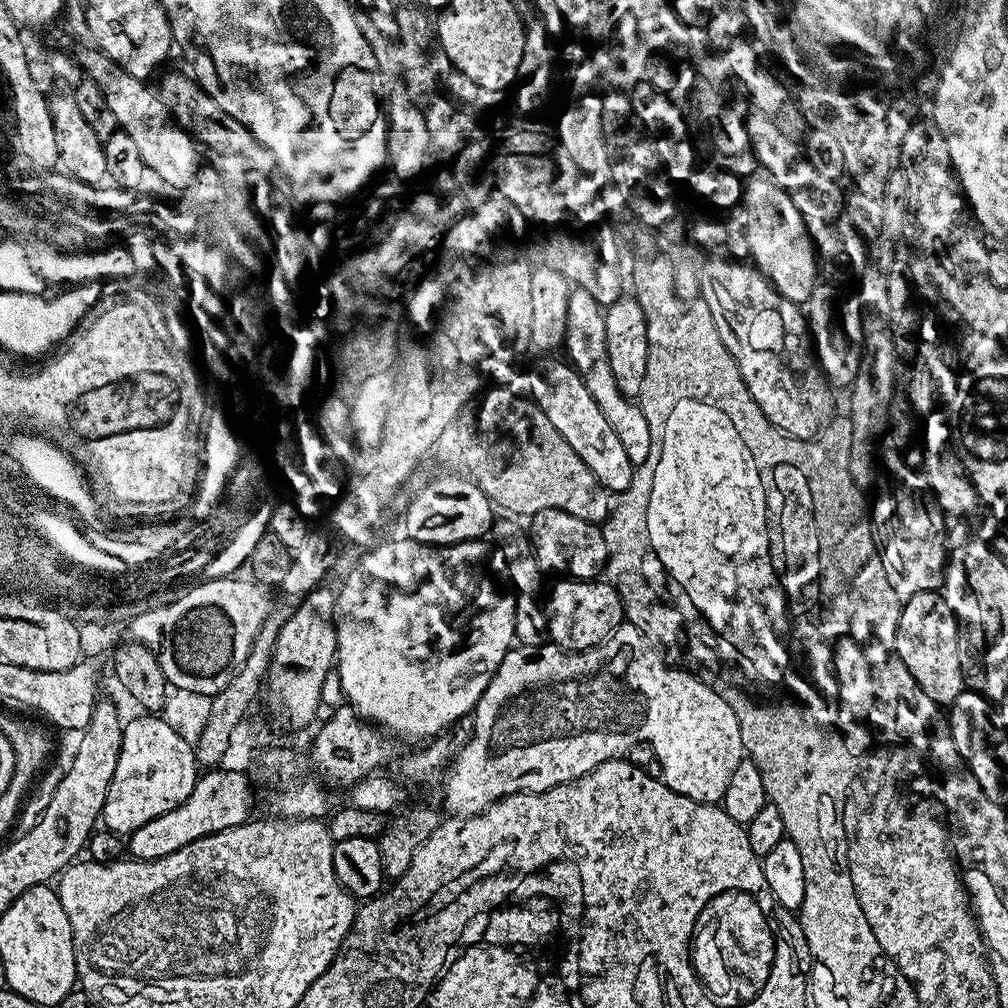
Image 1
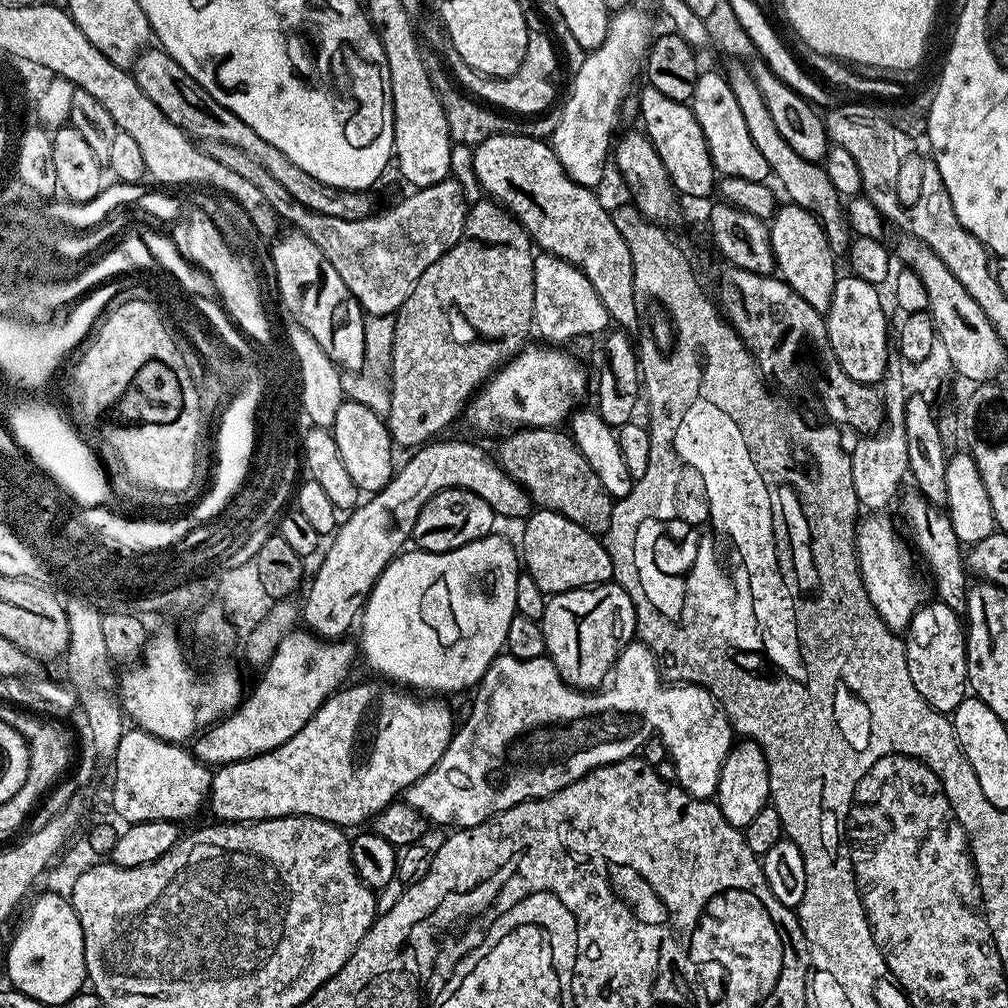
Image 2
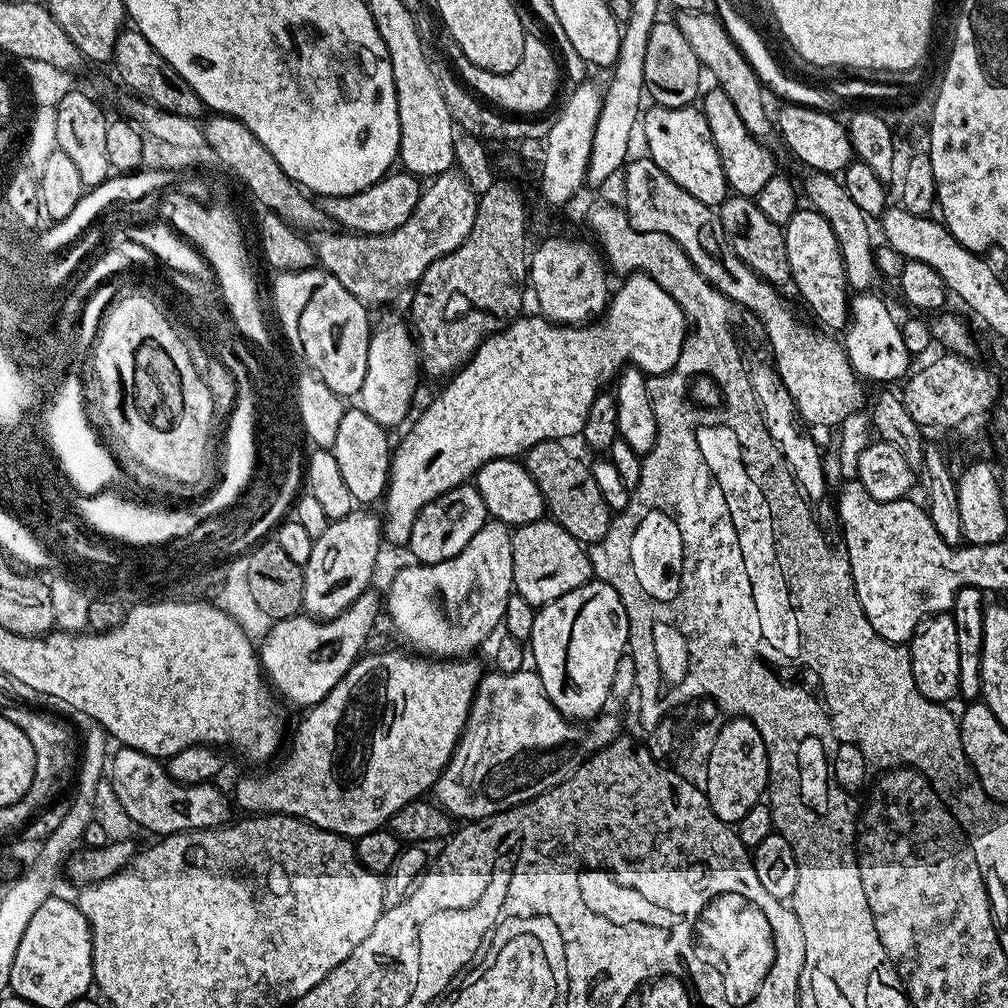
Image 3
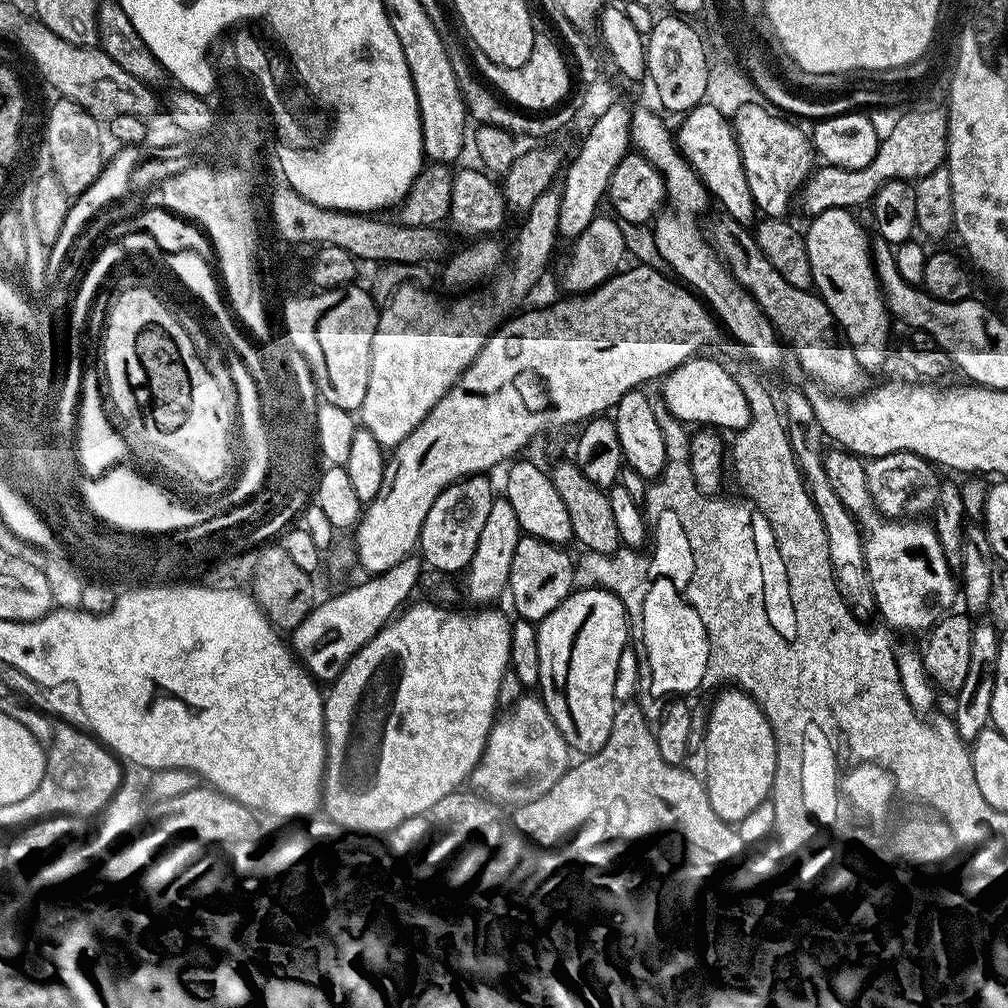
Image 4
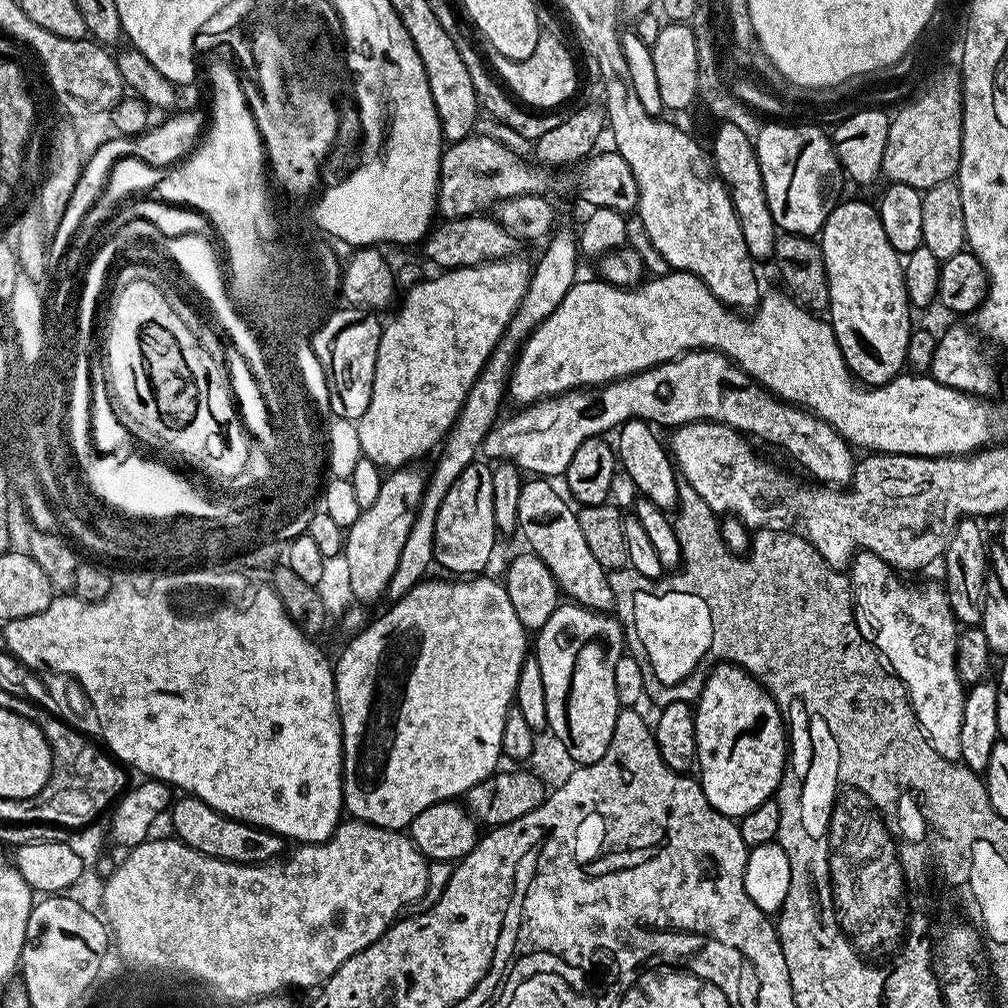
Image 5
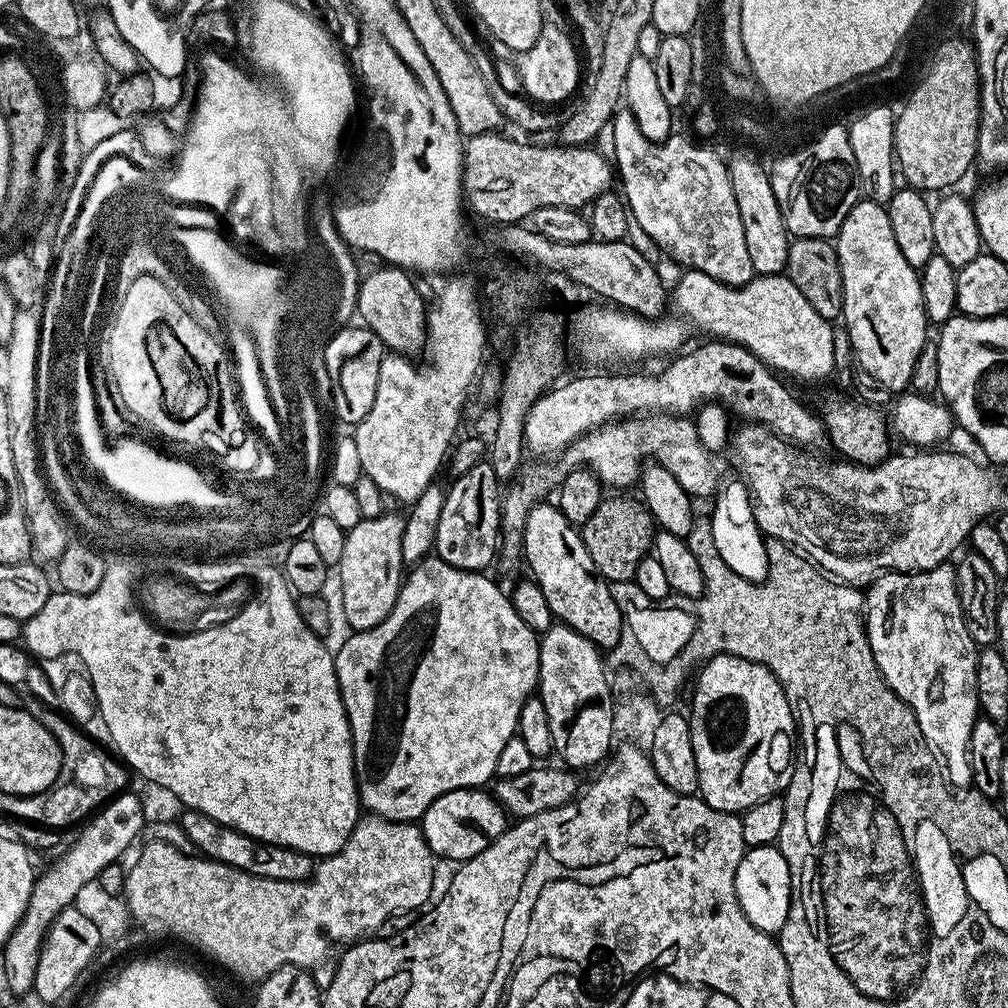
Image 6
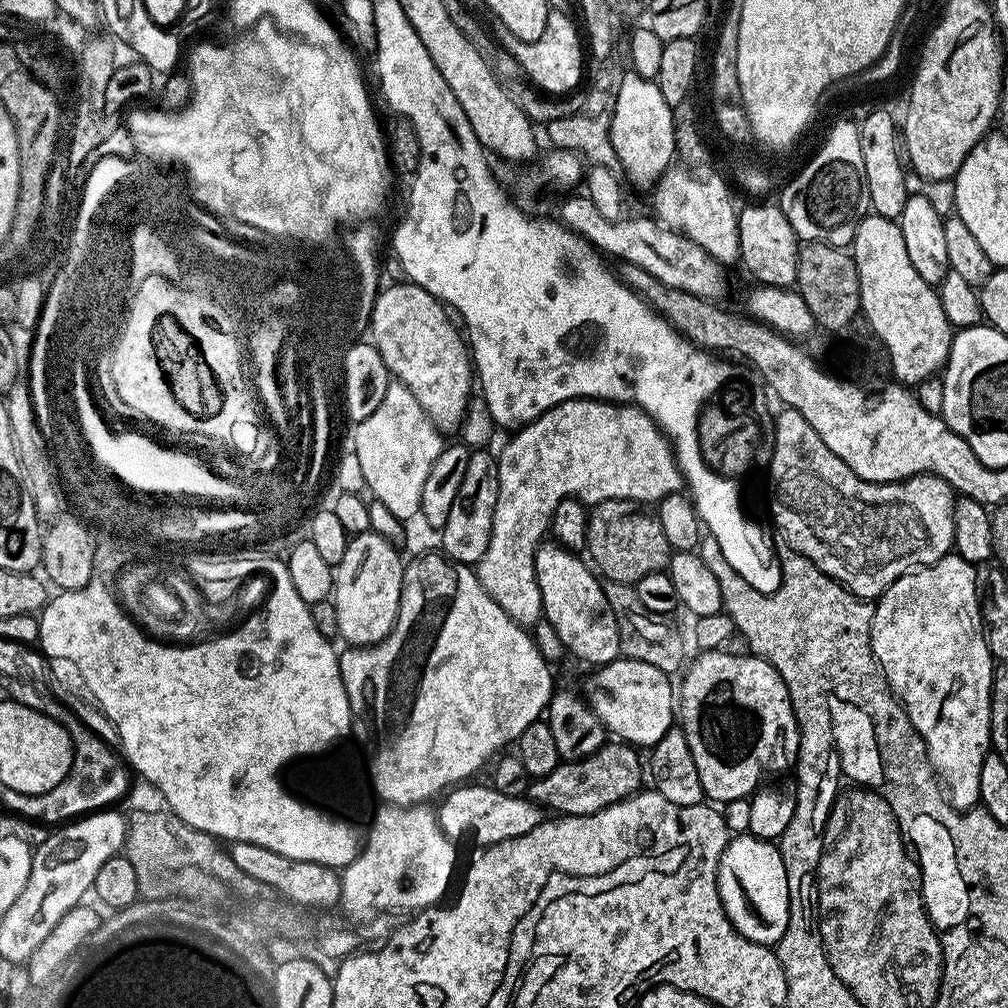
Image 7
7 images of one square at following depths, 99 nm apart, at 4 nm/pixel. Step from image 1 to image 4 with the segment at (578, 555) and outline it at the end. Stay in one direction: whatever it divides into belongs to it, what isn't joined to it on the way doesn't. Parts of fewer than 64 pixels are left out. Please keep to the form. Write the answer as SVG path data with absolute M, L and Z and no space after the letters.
M527 534L521 535L510 564L507 587L519 619L540 623L573 591L574 564L566 551L561 545L550 544Z

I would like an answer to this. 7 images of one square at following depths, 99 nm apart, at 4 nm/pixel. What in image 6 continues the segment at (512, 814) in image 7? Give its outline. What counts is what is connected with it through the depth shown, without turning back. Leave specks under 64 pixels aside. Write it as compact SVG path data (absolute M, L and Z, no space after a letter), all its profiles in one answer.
M483 787L450 790L446 794L439 796L438 799L426 809L422 817L422 831L424 840L430 846L433 857L440 858L440 856L445 856L448 860L456 860L455 862L469 860L478 855L491 841L497 840L503 832L508 831L510 827L510 817L508 813L505 812L503 806L497 802L495 795L493 795L491 791L484 791L488 790L485 790Z

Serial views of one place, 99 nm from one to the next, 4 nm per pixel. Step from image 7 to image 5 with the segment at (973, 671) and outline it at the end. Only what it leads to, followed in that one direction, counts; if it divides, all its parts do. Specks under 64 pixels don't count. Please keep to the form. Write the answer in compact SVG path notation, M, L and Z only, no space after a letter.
M857 552L846 575L862 638L873 645L885 665L904 684L930 746L942 758L959 761L958 737L962 735L966 685L956 669L958 623L948 607L945 589L939 583L916 585L899 580L892 565L873 552Z

